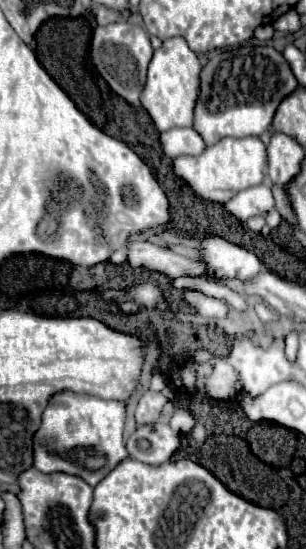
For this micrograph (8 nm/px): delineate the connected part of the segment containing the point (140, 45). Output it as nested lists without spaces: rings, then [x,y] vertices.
[[[114,22],[108,26],[98,26],[92,36],[92,50],[90,58],[108,86],[122,96],[126,102],[140,106],[140,92],[146,84],[146,70],[152,58],[152,46],[148,40],[148,32],[132,22]]]

